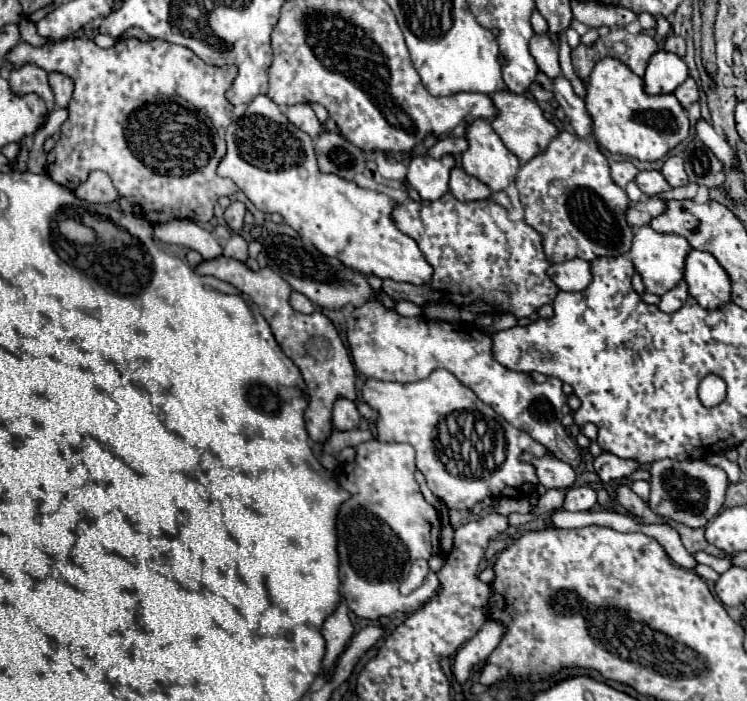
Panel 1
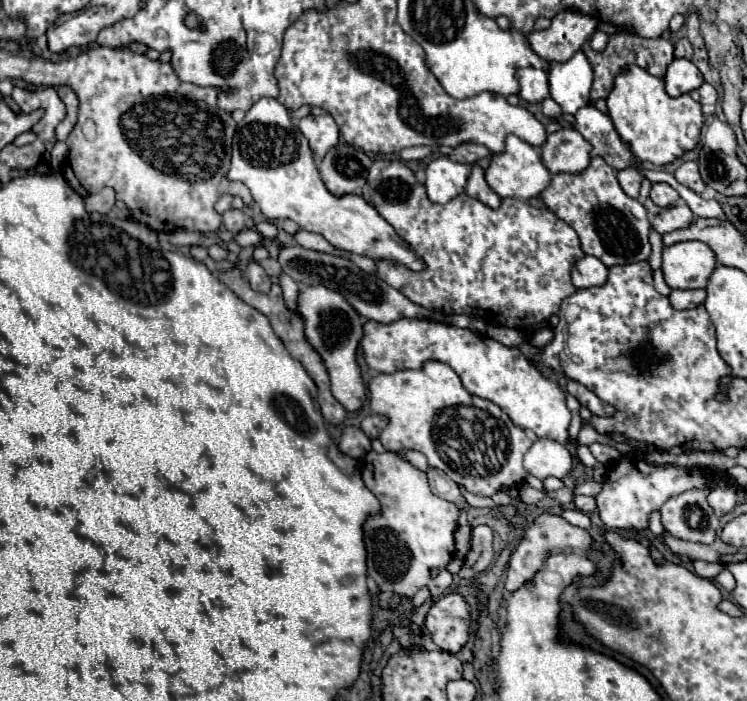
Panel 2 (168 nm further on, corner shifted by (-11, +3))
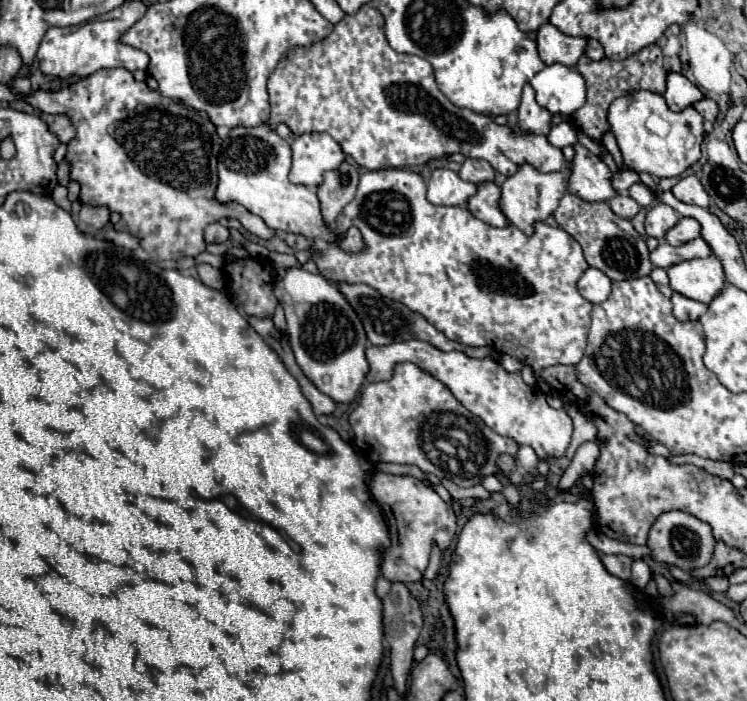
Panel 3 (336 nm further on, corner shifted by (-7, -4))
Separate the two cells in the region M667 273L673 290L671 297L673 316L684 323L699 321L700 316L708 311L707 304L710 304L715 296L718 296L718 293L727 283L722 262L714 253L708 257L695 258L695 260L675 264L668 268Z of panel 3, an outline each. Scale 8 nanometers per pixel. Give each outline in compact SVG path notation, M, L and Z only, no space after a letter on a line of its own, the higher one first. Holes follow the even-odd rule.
M716 255L695 258L668 268L673 292L686 298L710 304L727 283L722 262Z
M678 292L672 293L671 303L673 306L673 316L684 323L699 321L700 316L708 311L708 306L703 304L703 302L686 298L686 296L678 294Z

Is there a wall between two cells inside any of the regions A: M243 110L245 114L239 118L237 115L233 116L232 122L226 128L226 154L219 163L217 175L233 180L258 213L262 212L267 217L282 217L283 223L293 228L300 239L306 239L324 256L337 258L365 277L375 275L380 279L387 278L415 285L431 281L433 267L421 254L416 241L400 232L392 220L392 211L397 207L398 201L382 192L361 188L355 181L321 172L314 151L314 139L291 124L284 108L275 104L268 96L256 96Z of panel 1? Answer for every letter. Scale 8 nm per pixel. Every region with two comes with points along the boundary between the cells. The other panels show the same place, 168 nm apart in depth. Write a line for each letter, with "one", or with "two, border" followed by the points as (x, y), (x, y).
A: one

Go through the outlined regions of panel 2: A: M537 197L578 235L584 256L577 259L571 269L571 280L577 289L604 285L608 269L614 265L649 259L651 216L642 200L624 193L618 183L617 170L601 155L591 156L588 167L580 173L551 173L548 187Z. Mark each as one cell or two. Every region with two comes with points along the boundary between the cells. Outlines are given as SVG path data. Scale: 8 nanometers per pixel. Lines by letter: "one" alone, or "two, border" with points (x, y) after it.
A: two, border (584, 254), (595, 256), (608, 268)

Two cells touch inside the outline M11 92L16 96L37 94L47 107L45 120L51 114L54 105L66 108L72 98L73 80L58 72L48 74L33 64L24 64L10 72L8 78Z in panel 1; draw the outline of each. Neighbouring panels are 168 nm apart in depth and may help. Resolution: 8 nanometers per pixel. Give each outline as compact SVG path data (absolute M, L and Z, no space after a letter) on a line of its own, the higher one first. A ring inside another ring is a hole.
M24 64L10 72L8 78L11 92L16 96L37 94L47 107L45 120L54 108L54 94L48 82L48 73L33 64Z
M52 72L48 74L48 82L54 94L54 103L59 108L66 108L73 95L73 80L58 72Z

